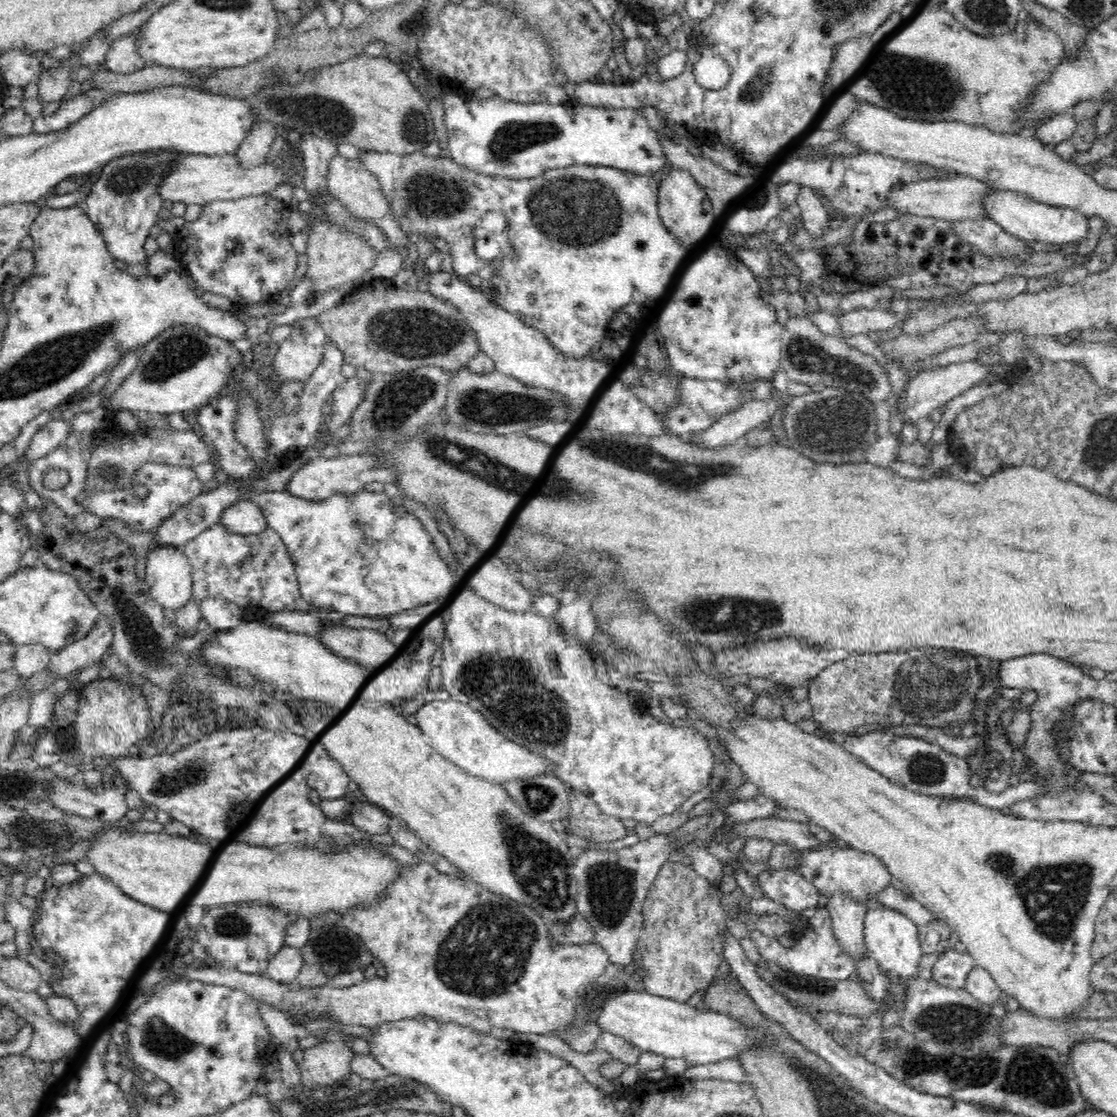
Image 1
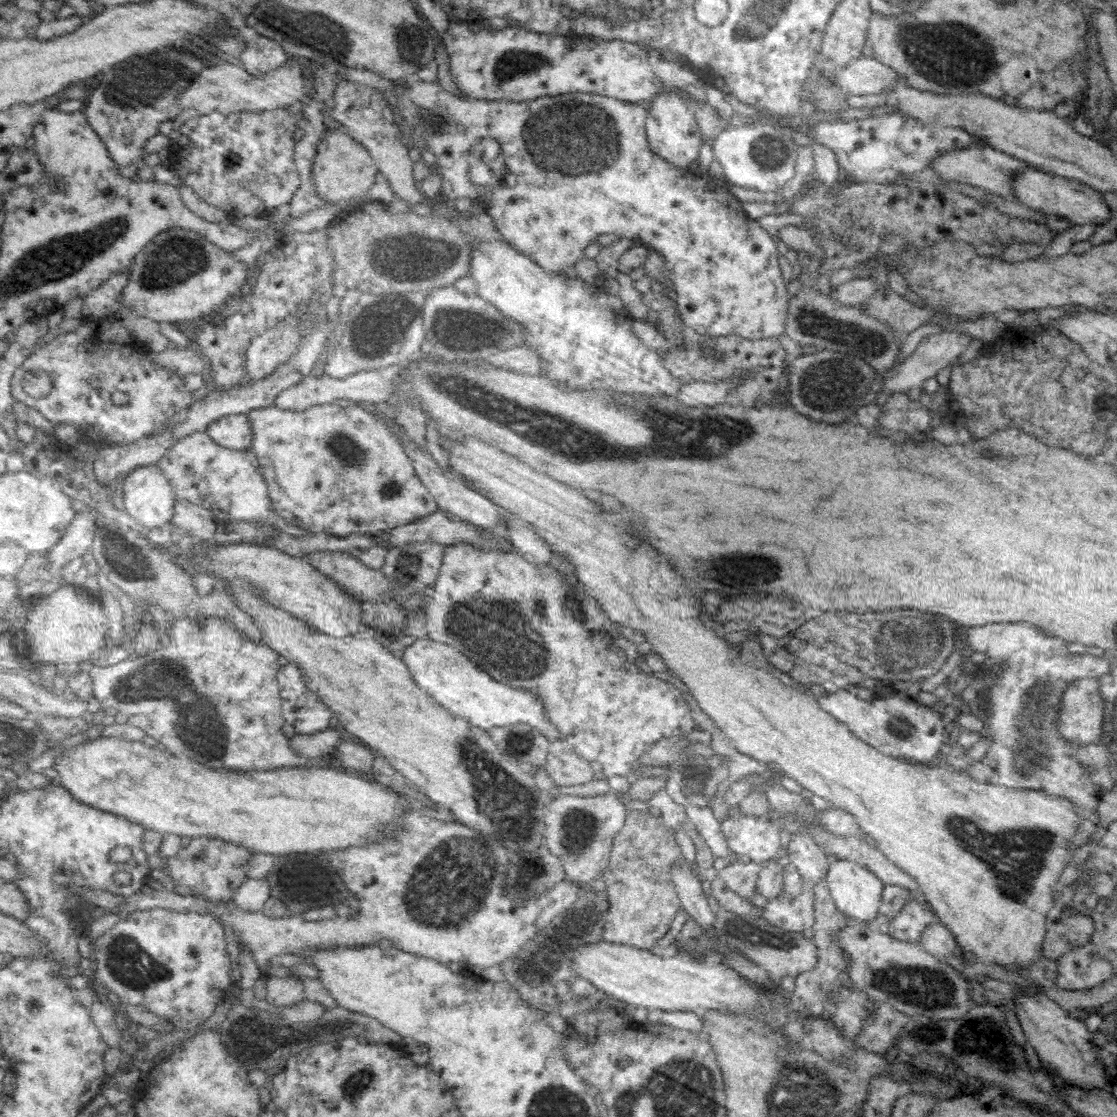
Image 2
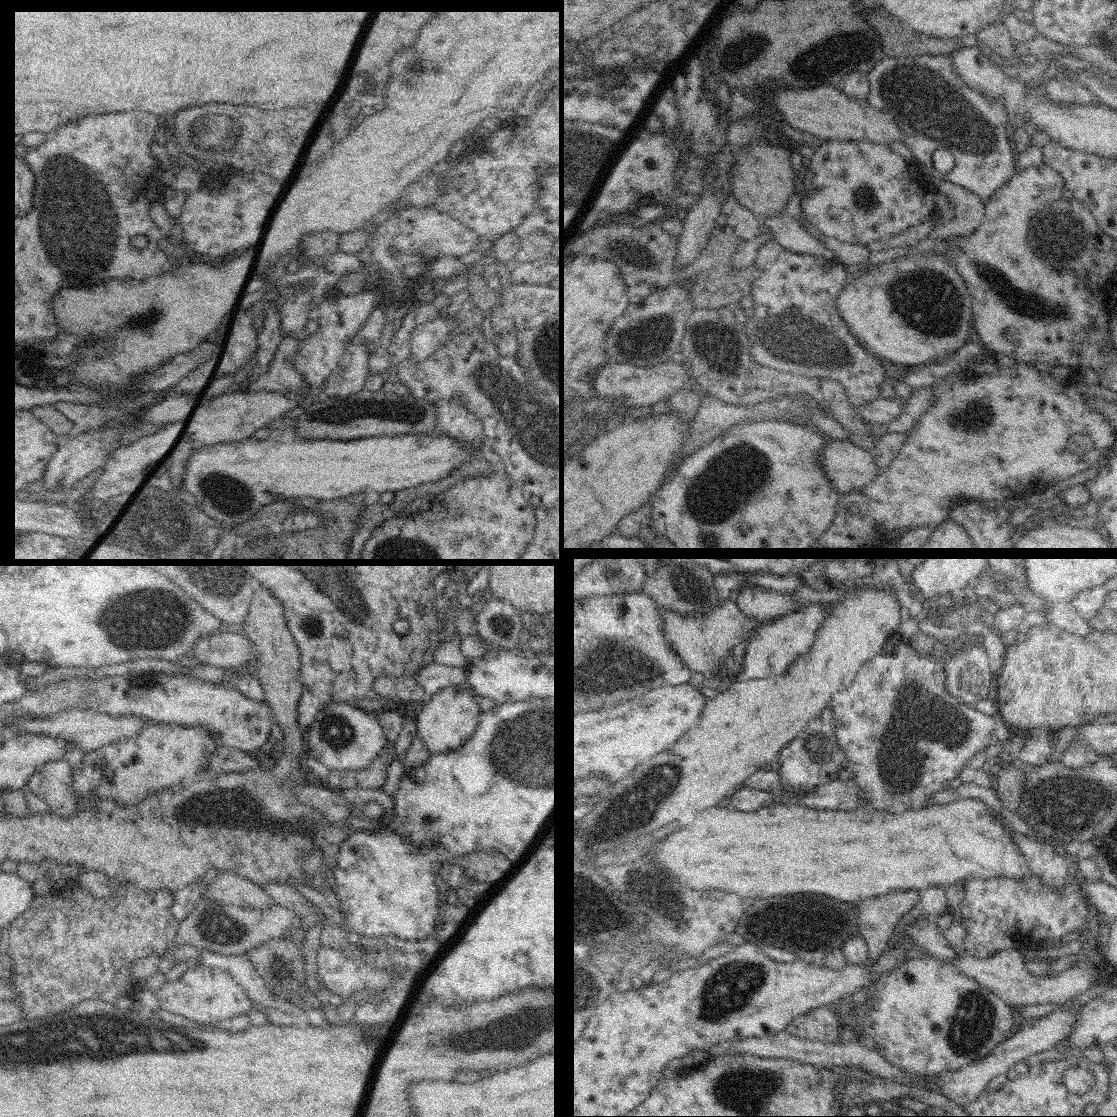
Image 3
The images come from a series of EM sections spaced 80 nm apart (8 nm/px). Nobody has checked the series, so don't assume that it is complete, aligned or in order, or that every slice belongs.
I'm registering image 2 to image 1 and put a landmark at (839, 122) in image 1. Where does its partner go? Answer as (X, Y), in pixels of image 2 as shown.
(860, 88)

